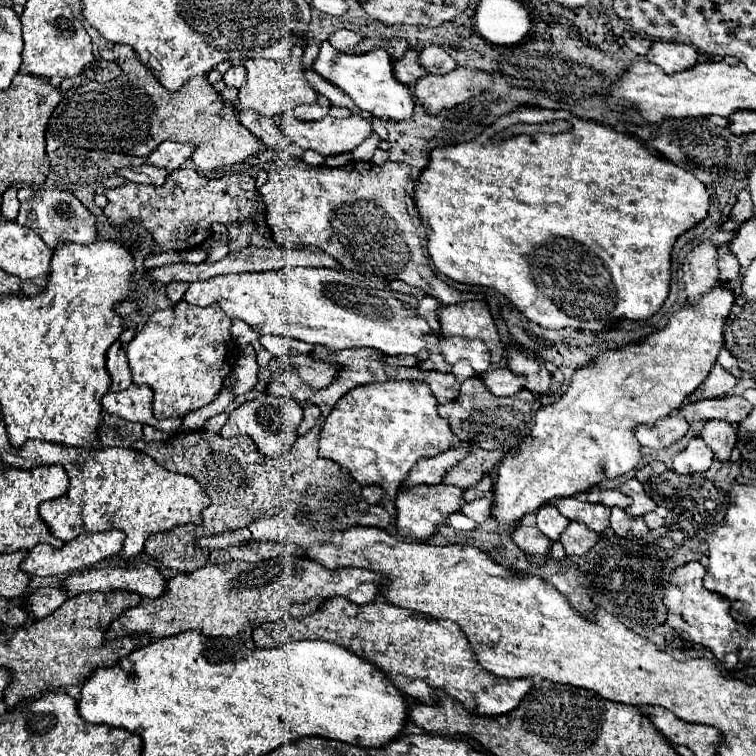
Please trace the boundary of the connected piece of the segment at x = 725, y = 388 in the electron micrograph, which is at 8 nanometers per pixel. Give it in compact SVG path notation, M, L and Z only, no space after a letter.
M714 364L710 374L706 376L706 380L692 392L692 396L686 398L686 402L698 402L698 400L706 400L706 398L726 396L734 390L734 384L736 384L736 378L730 372L726 372L720 364Z

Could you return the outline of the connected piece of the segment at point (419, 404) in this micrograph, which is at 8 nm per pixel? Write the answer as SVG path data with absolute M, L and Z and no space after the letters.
M390 380L350 390L324 420L318 456L346 468L362 486L378 484L395 501L400 484L420 458L452 448L452 432L438 416L438 400L426 382Z

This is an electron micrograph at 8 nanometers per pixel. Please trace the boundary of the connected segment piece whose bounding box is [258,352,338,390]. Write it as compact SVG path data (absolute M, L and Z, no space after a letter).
M312 352L310 354L298 354L298 356L278 356L268 362L268 366L258 368L258 382L264 382L266 386L278 378L280 370L294 368L302 382L310 386L312 390L322 390L328 388L334 378L338 376L338 364L328 362L322 358L316 358Z

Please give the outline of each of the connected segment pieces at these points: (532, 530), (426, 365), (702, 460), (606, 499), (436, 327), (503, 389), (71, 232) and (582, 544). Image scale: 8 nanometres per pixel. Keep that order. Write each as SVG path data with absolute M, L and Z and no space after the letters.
M518 526L512 532L512 540L528 556L536 556L536 566L542 566L546 562L552 542L536 526Z
M430 354L424 362L418 362L418 366L422 370L438 370L438 372L450 372L450 364L442 360L442 356L436 356L436 354Z
M694 436L688 446L674 456L672 470L676 474L694 474L694 472L706 472L714 460L712 450L706 446L706 442L700 436Z
M592 490L588 492L588 502L592 504L604 504L604 506L618 506L618 508L628 508L630 498L622 494L620 490Z
M424 296L424 298L418 302L418 306L416 306L416 314L418 314L420 318L424 318L434 332L440 332L440 322L438 322L438 318L436 318L436 308L438 308L438 306L440 306L440 302L438 302L436 298L432 298L432 296Z
M492 368L490 372L482 374L480 380L494 396L514 396L524 388L522 376L516 376L508 368Z
M22 188L18 190L20 200L20 214L16 222L20 226L26 226L40 234L40 238L50 246L50 250L56 250L58 246L66 242L78 242L78 244L90 244L98 236L96 228L96 216L90 214L84 204L66 190L34 190L34 188Z
M570 522L570 526L560 536L560 542L568 556L572 556L572 554L584 556L596 544L596 540L600 540L600 534L596 534L594 530L586 528L584 524L578 524L578 522Z

